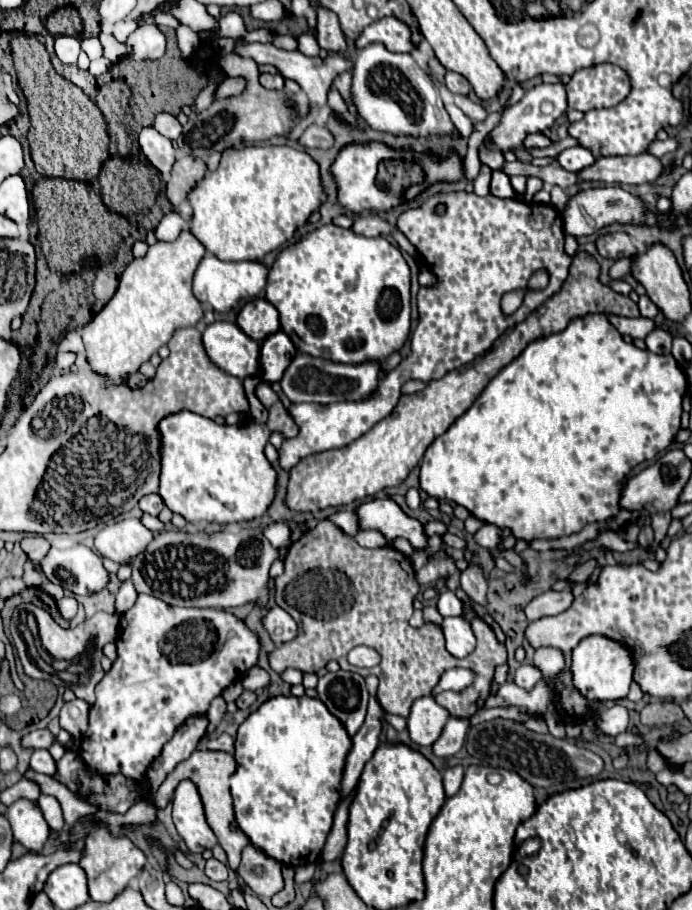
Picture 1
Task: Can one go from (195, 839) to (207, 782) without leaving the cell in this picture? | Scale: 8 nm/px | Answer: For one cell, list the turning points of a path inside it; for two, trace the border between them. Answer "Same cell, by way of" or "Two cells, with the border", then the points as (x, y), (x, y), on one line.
Two cells, with the border (179, 786), (182, 780), (190, 779), (198, 787), (198, 792), (204, 805), (206, 820), (214, 834), (216, 834), (218, 845)

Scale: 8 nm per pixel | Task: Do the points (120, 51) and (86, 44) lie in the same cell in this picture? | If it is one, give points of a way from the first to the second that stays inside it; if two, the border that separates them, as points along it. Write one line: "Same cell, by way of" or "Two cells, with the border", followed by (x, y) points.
Two cells, with the border (97, 37), (101, 41), (104, 50), (103, 56)

